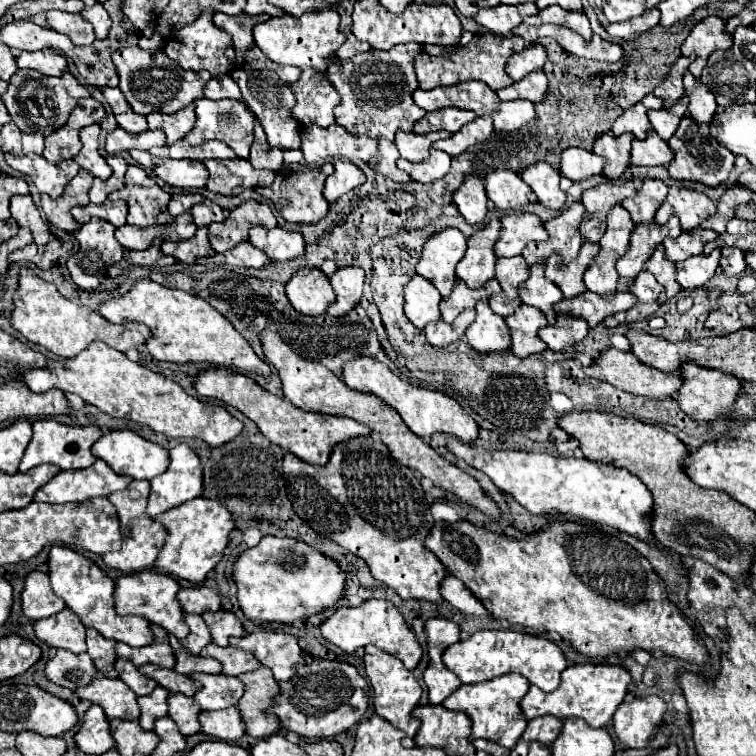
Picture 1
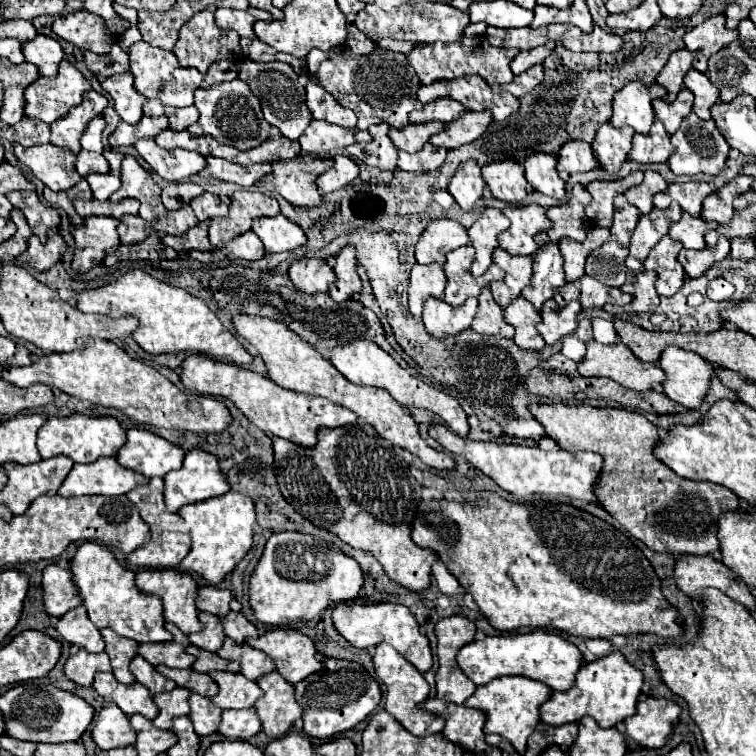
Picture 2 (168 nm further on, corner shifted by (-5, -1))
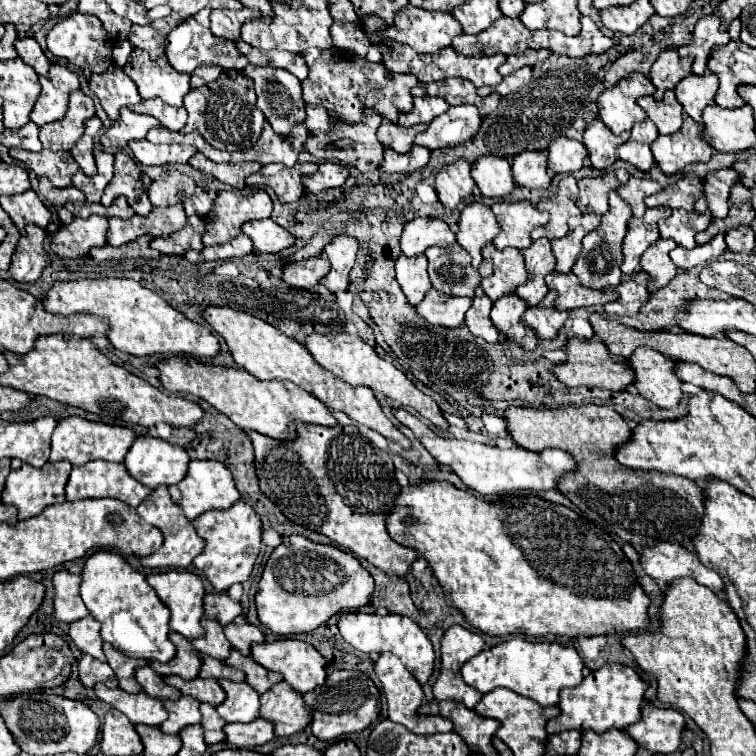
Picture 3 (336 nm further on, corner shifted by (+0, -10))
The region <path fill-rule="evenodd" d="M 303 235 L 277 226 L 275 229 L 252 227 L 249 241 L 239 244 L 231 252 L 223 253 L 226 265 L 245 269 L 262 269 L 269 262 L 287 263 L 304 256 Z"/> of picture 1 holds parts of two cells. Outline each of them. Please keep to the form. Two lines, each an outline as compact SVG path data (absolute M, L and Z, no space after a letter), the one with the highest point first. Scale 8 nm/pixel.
M277 226L275 229L252 227L249 243L265 253L269 262L287 263L304 256L305 241L303 235L290 232Z
M249 241L243 242L237 248L232 249L231 252L223 254L226 259L226 265L229 267L262 269L264 265L269 263L265 253L261 252L257 247L254 247Z

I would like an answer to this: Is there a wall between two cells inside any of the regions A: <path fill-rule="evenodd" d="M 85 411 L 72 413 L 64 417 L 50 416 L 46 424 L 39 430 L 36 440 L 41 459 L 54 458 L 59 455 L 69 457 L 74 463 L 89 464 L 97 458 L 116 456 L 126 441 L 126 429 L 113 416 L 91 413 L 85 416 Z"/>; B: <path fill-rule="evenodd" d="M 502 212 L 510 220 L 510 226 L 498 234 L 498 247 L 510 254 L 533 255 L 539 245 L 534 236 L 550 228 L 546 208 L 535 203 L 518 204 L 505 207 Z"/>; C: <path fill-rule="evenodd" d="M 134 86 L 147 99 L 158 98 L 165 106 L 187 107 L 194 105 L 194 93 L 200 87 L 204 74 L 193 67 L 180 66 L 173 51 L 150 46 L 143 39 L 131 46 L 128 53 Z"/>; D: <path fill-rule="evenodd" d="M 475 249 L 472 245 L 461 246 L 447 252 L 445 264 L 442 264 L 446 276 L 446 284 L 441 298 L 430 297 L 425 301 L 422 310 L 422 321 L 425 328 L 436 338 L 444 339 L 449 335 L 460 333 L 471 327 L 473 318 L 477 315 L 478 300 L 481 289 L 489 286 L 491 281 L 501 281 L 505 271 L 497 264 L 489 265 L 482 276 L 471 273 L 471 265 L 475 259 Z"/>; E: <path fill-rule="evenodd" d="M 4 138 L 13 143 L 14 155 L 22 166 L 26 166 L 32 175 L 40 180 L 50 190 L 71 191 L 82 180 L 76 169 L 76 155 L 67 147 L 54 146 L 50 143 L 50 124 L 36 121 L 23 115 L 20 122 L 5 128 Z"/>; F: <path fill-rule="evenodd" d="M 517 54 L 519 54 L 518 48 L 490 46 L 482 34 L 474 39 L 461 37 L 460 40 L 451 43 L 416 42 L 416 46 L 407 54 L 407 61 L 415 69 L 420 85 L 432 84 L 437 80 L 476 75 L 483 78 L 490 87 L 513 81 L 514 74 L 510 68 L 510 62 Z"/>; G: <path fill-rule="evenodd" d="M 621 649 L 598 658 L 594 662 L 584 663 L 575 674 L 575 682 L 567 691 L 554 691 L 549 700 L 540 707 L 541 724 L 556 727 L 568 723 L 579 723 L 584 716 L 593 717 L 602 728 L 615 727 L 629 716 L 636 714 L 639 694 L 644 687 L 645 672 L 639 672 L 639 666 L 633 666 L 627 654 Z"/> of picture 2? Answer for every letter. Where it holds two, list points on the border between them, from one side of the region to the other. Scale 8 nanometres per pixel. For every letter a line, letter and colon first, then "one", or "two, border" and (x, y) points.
A: one
B: one
C: one
D: two, border (442, 297), (446, 303), (453, 306), (460, 305), (469, 296), (476, 298)
E: two, border (12, 142), (17, 141), (25, 146), (49, 143)
F: one
G: one

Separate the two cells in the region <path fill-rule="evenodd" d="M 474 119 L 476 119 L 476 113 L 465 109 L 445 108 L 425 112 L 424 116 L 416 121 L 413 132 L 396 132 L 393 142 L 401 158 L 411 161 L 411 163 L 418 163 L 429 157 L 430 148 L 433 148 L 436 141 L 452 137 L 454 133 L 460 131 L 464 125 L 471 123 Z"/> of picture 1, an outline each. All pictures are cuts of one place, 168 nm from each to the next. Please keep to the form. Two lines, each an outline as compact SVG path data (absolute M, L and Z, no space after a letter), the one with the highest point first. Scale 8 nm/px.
M445 108L439 111L425 112L419 121L416 121L413 132L426 135L433 131L449 131L456 133L467 123L476 119L476 113L465 109Z
M445 130L433 131L426 133L426 135L416 132L396 132L393 142L401 158L411 161L411 163L418 163L429 157L430 148L433 148L436 141L448 139L452 136L453 133Z

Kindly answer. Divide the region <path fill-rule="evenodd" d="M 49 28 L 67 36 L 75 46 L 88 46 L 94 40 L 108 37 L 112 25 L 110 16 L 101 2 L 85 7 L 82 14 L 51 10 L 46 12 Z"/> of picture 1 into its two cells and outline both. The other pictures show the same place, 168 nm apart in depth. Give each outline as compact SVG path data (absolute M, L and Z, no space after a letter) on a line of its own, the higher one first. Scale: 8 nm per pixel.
M96 2L92 7L85 7L81 15L85 21L92 24L96 40L103 40L108 37L112 22L101 2Z
M51 10L46 12L49 28L67 36L75 46L91 45L96 36L91 23L85 21L81 14Z

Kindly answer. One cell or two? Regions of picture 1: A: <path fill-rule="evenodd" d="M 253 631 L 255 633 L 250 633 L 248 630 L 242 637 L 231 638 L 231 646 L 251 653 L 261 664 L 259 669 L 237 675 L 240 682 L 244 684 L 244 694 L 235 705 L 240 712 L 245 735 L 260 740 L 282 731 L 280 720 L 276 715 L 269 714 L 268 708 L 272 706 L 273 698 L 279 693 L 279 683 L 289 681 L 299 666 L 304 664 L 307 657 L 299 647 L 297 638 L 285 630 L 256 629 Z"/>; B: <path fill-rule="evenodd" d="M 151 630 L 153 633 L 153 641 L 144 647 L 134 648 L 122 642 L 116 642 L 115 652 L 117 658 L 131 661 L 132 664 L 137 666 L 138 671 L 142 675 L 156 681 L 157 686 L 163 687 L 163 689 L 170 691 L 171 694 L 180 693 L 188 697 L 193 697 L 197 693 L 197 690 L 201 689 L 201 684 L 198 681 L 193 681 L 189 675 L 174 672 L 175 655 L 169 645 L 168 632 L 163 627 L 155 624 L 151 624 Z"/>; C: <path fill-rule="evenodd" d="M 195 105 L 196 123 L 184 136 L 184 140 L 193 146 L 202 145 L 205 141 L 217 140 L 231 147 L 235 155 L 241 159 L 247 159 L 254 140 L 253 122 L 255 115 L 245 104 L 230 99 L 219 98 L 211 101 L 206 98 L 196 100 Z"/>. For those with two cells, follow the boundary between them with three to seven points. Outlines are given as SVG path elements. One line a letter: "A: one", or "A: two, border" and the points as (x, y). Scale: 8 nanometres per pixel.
A: two, border (261, 666), (266, 666), (278, 683)
B: two, border (137, 666), (152, 663), (172, 669)
C: one

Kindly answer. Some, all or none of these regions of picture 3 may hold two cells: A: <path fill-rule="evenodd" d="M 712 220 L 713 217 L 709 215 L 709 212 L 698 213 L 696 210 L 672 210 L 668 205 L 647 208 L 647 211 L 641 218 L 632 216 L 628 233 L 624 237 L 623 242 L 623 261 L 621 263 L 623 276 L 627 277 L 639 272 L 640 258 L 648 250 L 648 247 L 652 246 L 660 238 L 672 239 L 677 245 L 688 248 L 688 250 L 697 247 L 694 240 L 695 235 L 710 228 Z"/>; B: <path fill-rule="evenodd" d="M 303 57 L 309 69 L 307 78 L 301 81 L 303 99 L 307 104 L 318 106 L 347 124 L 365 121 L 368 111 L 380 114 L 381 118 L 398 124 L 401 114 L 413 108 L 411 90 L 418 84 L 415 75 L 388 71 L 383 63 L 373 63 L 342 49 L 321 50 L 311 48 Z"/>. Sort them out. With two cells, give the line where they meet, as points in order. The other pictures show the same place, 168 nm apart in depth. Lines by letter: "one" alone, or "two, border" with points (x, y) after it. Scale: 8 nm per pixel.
A: two, border (673, 210), (657, 222), (658, 232), (661, 237)
B: one

